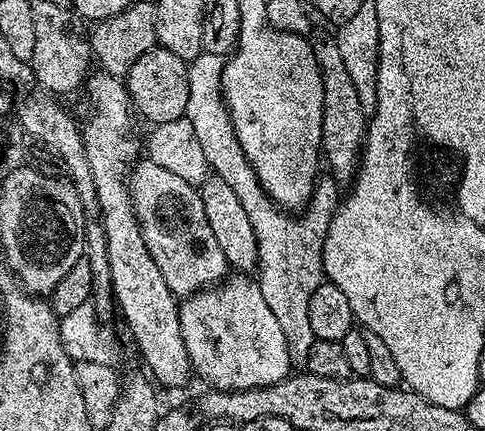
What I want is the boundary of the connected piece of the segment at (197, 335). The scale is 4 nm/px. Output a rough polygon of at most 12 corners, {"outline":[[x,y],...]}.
{"outline":[[252,276],[180,302],[192,372],[213,389],[290,376]]}

